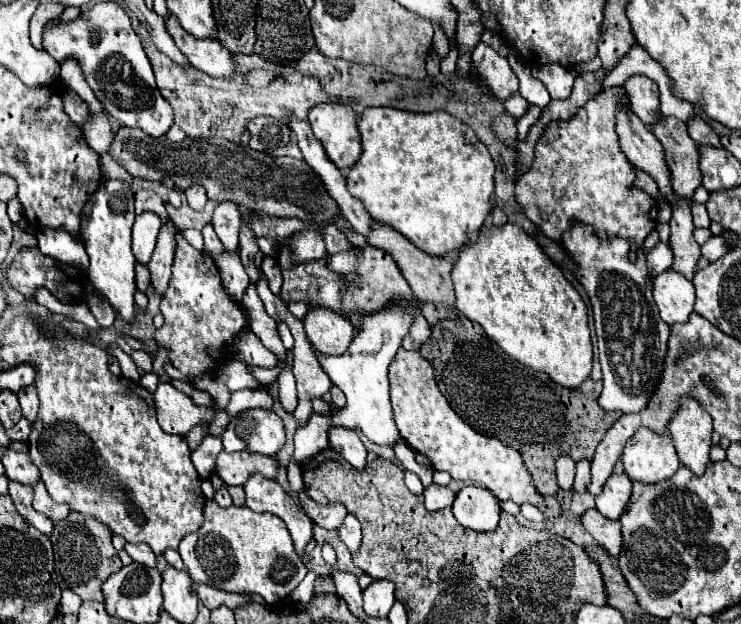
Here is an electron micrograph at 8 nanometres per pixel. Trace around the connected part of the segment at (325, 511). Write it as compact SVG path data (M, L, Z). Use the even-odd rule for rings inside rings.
M306 491L298 493L298 499L300 499L302 509L308 513L308 517L310 517L316 525L320 525L320 527L324 527L324 529L338 529L338 527L342 525L344 517L348 515L348 511L346 511L344 505L340 505L340 503L320 505L320 503L316 503Z

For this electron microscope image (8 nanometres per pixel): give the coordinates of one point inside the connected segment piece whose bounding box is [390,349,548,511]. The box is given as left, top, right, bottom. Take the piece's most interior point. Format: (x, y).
(428, 424)

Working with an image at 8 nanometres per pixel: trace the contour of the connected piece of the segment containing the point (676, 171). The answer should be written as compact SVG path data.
M664 117L654 127L654 135L664 145L666 155L670 155L668 167L672 171L672 187L680 197L692 197L694 189L702 185L700 173L700 151L698 145L690 139L686 123L676 117Z

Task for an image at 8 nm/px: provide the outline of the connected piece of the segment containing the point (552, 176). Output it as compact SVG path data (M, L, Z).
M610 87L598 93L590 103L586 103L572 119L552 123L546 127L542 139L536 143L536 159L520 179L515 183L515 196L518 205L526 213L526 217L542 229L546 237L556 243L562 243L562 235L572 229L574 221L582 225L592 225L594 231L604 231L608 237L622 237L632 243L628 257L634 261L636 251L642 247L644 239L658 225L658 203L648 197L642 189L632 185L636 181L636 167L622 153L620 137L616 135L616 113L618 109L630 111L622 97L626 95L624 87Z

